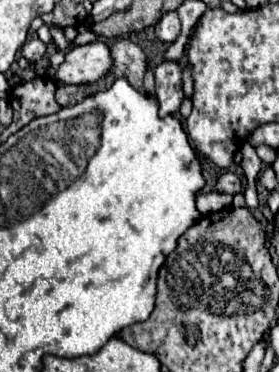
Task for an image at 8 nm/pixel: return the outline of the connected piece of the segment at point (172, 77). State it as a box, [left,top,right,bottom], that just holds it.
[154,61,184,117]

